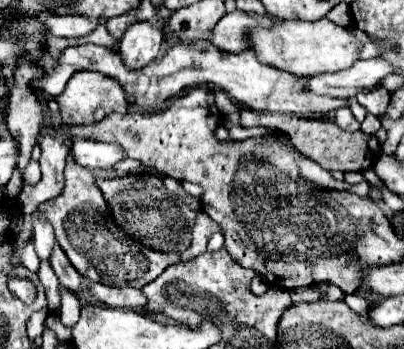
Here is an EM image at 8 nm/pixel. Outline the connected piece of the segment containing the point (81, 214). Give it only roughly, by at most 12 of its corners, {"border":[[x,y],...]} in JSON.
{"border":[[66,164],[60,198],[38,206],[80,276],[144,288],[196,258],[214,232],[198,212],[192,246],[160,254],[108,214],[90,170]]}

